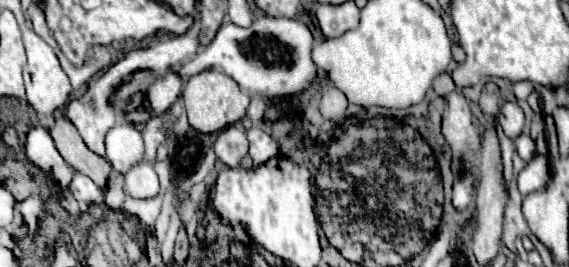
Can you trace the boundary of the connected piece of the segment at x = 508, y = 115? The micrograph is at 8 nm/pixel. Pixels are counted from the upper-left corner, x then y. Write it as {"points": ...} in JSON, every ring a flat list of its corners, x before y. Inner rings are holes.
{"points":[[504,103,500,109,500,125,504,129,504,133,514,139,522,133,524,127,524,113,518,107,518,103]]}

